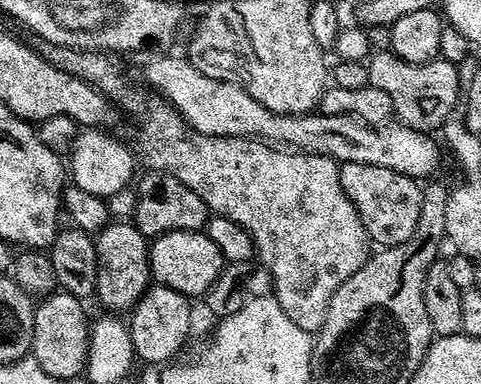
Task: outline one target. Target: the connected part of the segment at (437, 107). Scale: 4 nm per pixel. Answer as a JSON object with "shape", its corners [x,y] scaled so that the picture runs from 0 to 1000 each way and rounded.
{"shape":[[[811,130],[807,135],[775,135],[763,164],[767,169],[767,227],[796,234],[796,245],[805,245],[805,255],[813,255],[823,310],[850,333],[898,346],[900,333],[915,336],[927,307],[952,279],[954,253],[963,240],[963,198],[958,208],[956,193],[950,190],[952,169],[940,167],[936,156],[911,151],[886,167],[857,167],[838,161],[838,151],[830,151]]]}

